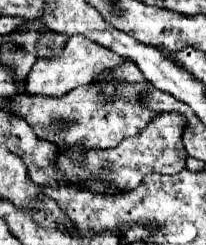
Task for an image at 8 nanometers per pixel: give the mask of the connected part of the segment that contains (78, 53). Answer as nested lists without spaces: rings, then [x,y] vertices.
[[[74,35],[68,39],[68,45],[60,57],[54,59],[38,59],[36,67],[32,67],[28,79],[26,79],[26,93],[28,95],[66,95],[68,91],[94,83],[100,79],[104,71],[110,71],[112,67],[120,67],[126,59],[108,51],[100,43],[92,43],[90,39],[84,39],[82,35]]]

